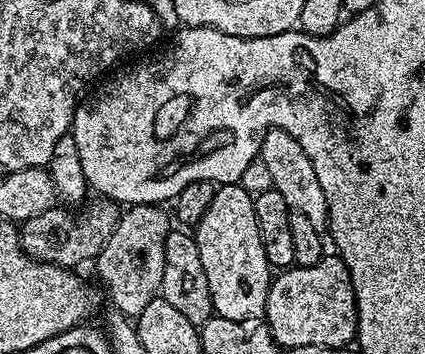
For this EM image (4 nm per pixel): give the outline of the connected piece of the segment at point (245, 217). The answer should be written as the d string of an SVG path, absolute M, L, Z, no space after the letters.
M240 182L223 183L217 187L207 213L203 213L203 217L195 225L195 238L199 249L199 261L203 261L203 273L207 273L207 285L211 289L215 314L227 321L261 319L267 305L271 268L263 253L263 241L259 241L259 221L255 221L253 196L241 187Z

